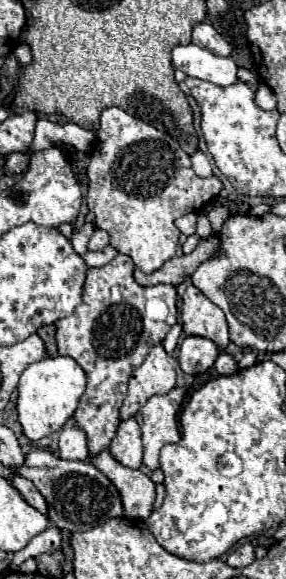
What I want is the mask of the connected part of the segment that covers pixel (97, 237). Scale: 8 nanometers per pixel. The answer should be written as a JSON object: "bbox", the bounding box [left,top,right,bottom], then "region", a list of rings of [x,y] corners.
{"bbox":[89,230,109,250],"region":[[[95,230],[89,240],[89,250],[101,250],[109,244],[109,234],[105,230]]]}

